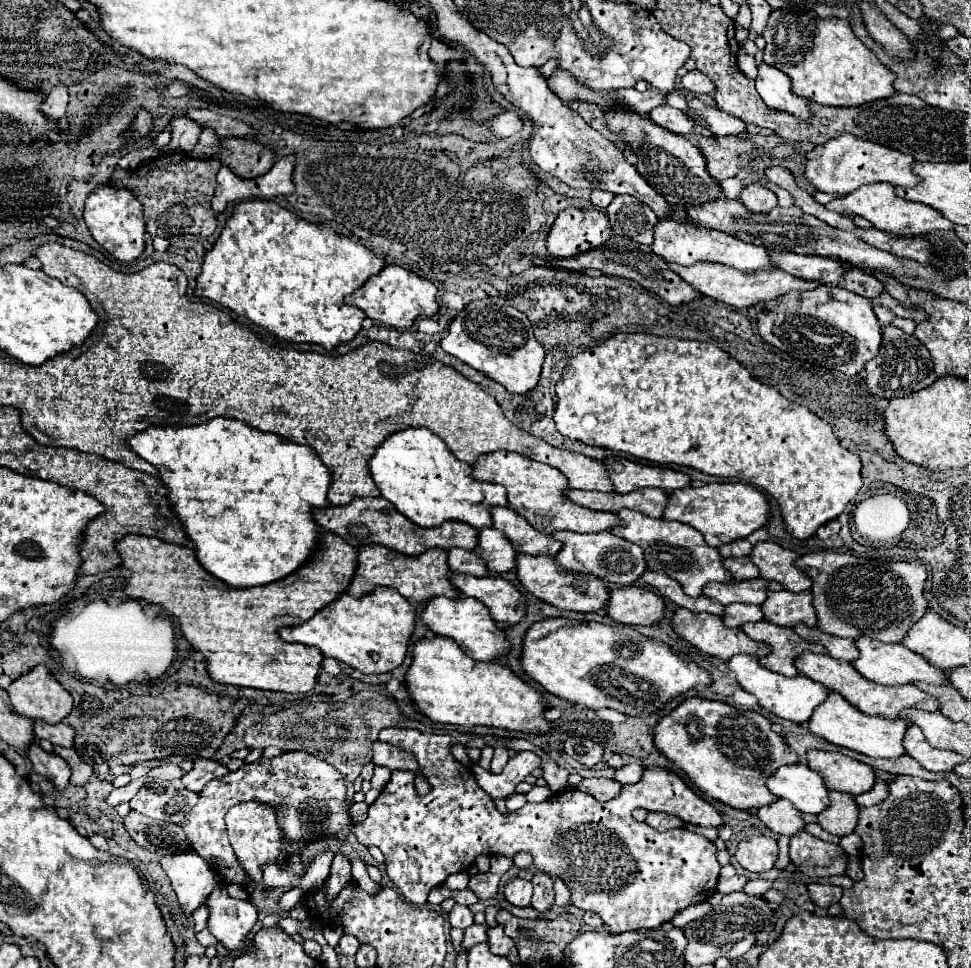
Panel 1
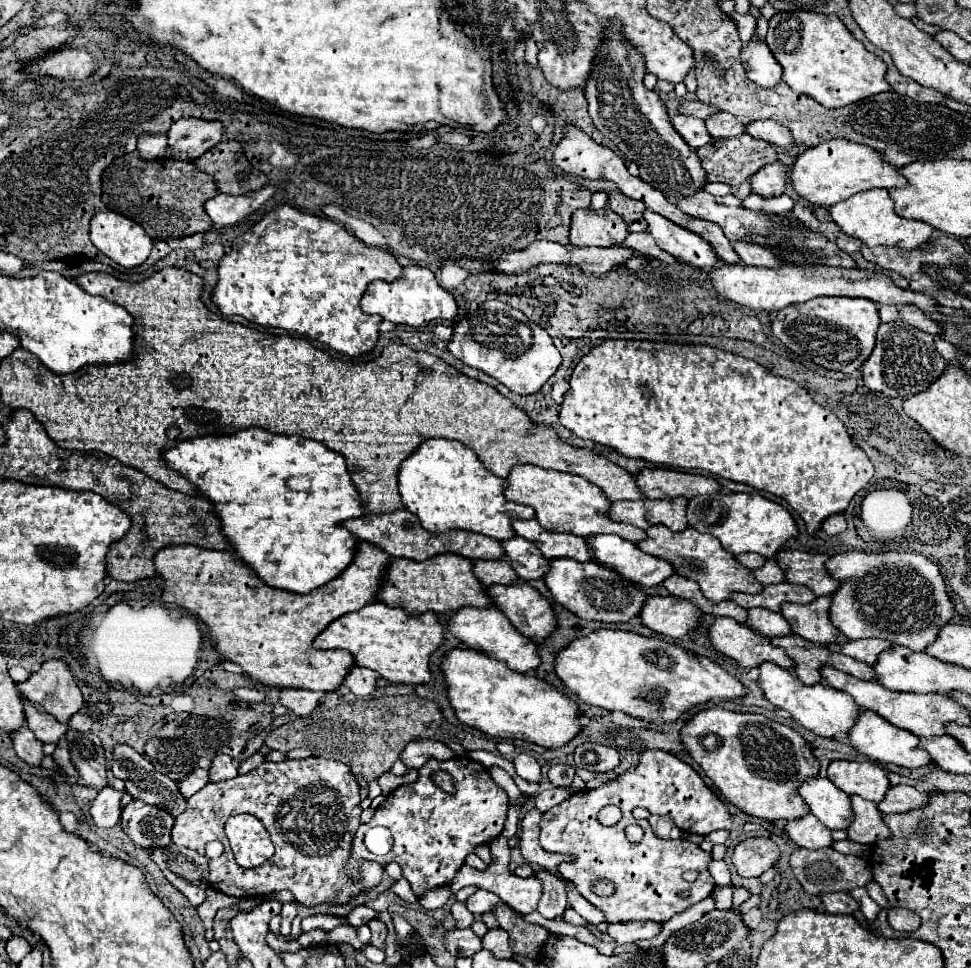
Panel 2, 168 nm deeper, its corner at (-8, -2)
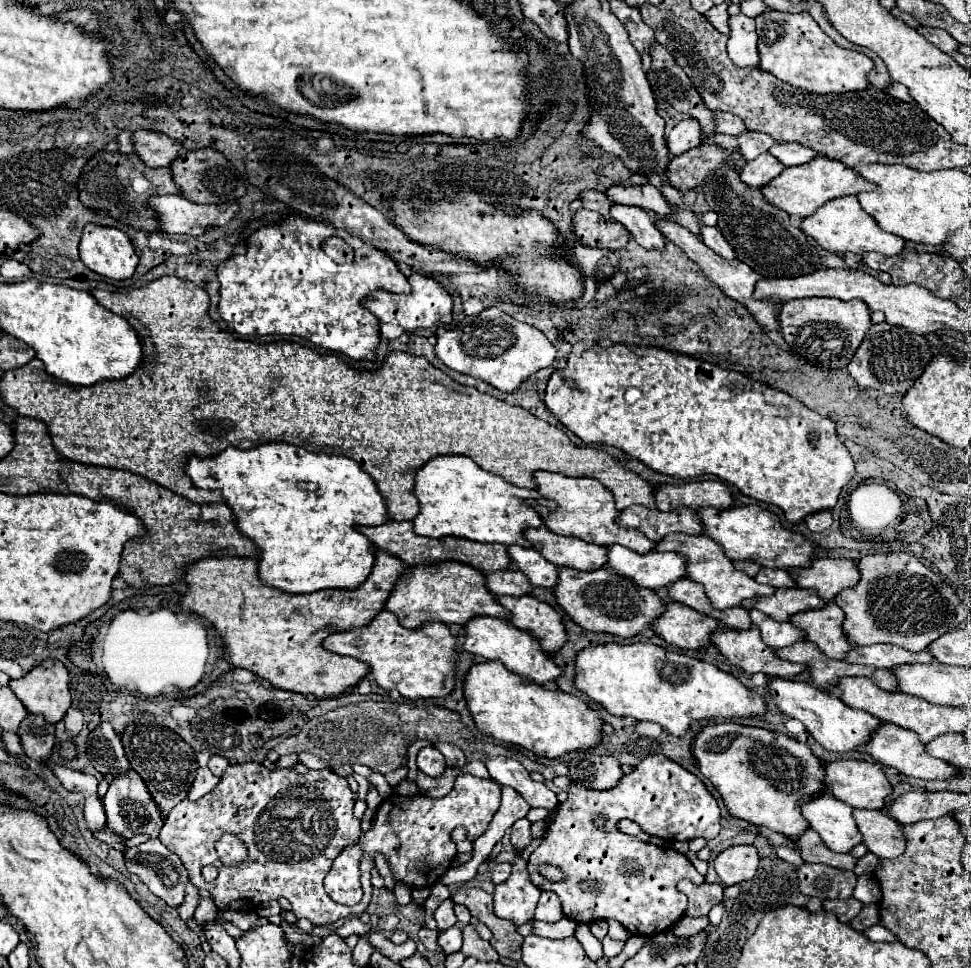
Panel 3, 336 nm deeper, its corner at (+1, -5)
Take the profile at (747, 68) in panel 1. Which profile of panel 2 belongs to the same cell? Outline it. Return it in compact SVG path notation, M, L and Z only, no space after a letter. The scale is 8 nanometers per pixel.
M732 13L730 17L732 17L732 21L734 21L736 27L738 27L740 39L742 39L742 41L750 41L750 37L752 37L754 31L756 31L756 19L754 19L750 13L746 13L746 15Z

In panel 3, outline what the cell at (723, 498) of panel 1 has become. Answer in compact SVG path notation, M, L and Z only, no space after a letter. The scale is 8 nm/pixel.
M757 504L735 506L727 510L719 508L697 508L697 516L703 524L703 532L721 544L729 560L753 560L767 568L795 568L811 564L813 544L805 540L800 533L783 528L779 518L769 510L763 510Z

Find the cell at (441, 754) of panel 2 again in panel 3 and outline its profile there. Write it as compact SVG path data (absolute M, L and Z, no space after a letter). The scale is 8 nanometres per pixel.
M425 746L419 750L417 754L417 768L421 772L425 772L427 776L441 776L445 772L445 758L441 756L441 752L435 746Z

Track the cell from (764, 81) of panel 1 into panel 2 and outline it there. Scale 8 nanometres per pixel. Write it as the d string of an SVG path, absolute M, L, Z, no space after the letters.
M752 39L742 45L742 65L748 79L762 87L774 87L782 79L782 67L770 53L764 39Z

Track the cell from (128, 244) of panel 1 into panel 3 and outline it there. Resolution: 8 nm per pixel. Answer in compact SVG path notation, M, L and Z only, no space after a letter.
M87 224L83 228L79 256L87 268L113 280L131 278L139 264L129 236L119 228L99 224Z

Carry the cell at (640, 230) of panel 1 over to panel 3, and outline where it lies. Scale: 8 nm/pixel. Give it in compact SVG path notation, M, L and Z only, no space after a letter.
M589 190L589 192L581 192L581 200L583 200L583 208L587 210L595 210L599 212L601 216L609 216L609 208L613 206L613 202L605 196L605 192L599 192L599 190Z

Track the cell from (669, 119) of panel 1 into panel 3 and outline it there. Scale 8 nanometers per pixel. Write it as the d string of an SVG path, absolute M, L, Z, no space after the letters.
M687 118L687 120L681 120L667 136L667 146L669 146L669 152L673 156L679 156L695 146L699 146L701 140L699 140L699 124L697 120L693 118Z

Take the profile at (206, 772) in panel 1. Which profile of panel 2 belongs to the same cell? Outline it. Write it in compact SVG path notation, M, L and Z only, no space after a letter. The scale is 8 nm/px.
M218 753L212 761L212 767L210 767L210 779L224 781L224 779L232 779L236 775L238 775L238 769L234 767L234 761L228 755Z

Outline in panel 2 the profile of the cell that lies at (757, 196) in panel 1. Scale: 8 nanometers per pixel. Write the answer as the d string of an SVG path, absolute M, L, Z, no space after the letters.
M778 159L770 165L764 165L764 169L758 169L754 177L750 177L752 191L758 193L760 197L778 197L784 193L786 185L786 165Z

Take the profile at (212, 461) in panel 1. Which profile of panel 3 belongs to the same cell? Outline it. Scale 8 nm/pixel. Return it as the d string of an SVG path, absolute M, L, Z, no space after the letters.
M269 442L249 450L227 448L217 456L189 456L187 476L197 488L219 490L223 502L233 510L239 532L259 550L259 578L279 592L309 594L323 588L357 588L371 572L373 546L359 534L357 526L377 526L387 520L385 502L375 482L353 460L341 454L307 452L287 442Z

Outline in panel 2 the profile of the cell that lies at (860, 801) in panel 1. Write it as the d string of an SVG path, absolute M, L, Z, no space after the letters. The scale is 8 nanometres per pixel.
M896 785L890 787L886 797L878 803L878 809L888 815L888 813L908 813L914 809L926 807L930 801L928 793L920 793L918 789L910 785Z

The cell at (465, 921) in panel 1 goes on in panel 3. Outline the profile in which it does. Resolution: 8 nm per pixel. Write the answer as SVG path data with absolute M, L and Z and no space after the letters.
M445 900L445 902L437 908L435 920L437 920L439 930L447 930L447 928L451 928L451 926L457 924L457 916L455 916L455 912L453 912L453 902L451 902L451 900Z

